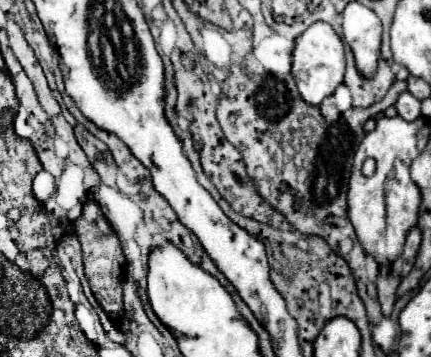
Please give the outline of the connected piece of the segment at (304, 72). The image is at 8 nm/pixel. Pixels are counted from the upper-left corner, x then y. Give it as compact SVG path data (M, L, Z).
M314 23L296 39L296 47L292 53L292 77L306 103L318 105L326 97L330 97L334 89L342 83L344 67L344 45L328 23Z

